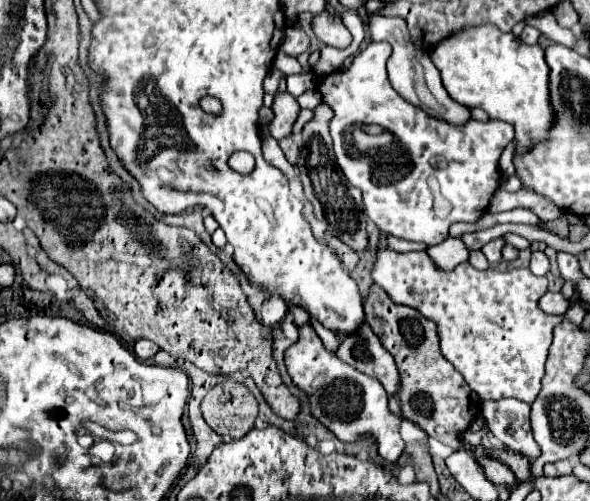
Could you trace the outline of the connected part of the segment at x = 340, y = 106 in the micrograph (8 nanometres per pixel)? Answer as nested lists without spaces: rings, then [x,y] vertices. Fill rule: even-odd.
[[[370,43],[364,51],[360,51],[352,63],[344,69],[338,69],[330,75],[324,75],[318,79],[316,89],[322,95],[322,101],[334,111],[334,117],[330,121],[330,133],[334,139],[334,153],[336,153],[336,161],[340,165],[340,169],[344,171],[346,179],[358,187],[364,195],[364,209],[368,213],[368,217],[376,223],[376,227],[386,233],[386,235],[394,235],[394,237],[402,237],[408,241],[418,241],[418,243],[426,243],[426,245],[436,245],[440,241],[444,241],[448,237],[448,227],[456,221],[466,221],[466,223],[474,223],[480,219],[480,215],[484,213],[484,209],[488,207],[494,191],[500,185],[500,169],[498,169],[498,159],[500,153],[504,151],[504,147],[512,141],[514,137],[514,129],[512,125],[504,123],[504,121],[468,121],[466,125],[454,127],[448,125],[446,121],[438,121],[428,117],[424,111],[416,109],[414,105],[406,103],[390,85],[388,77],[386,77],[386,61],[392,53],[392,47],[388,43]],[[350,125],[382,125],[384,129],[390,129],[398,141],[398,145],[402,147],[400,155],[396,153],[378,153],[374,157],[362,157],[358,161],[348,159],[348,153],[344,153],[344,131]],[[436,199],[444,201],[444,207],[436,205]]]

